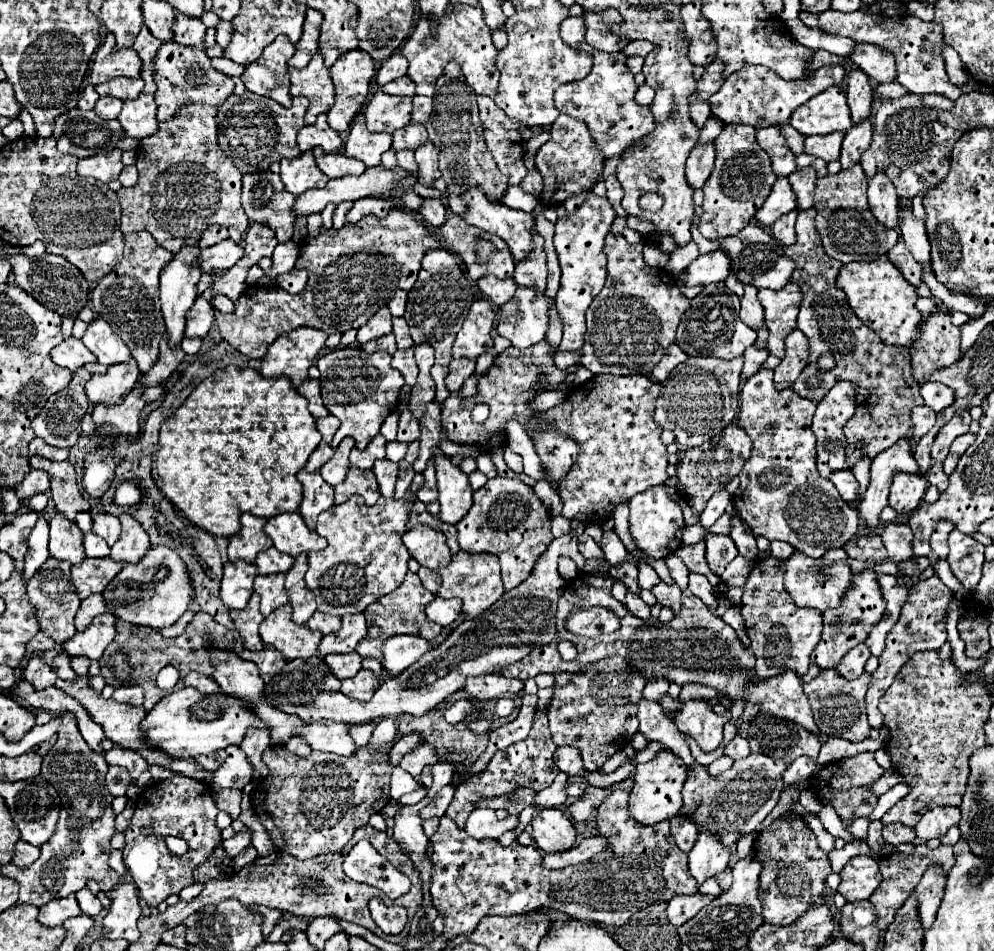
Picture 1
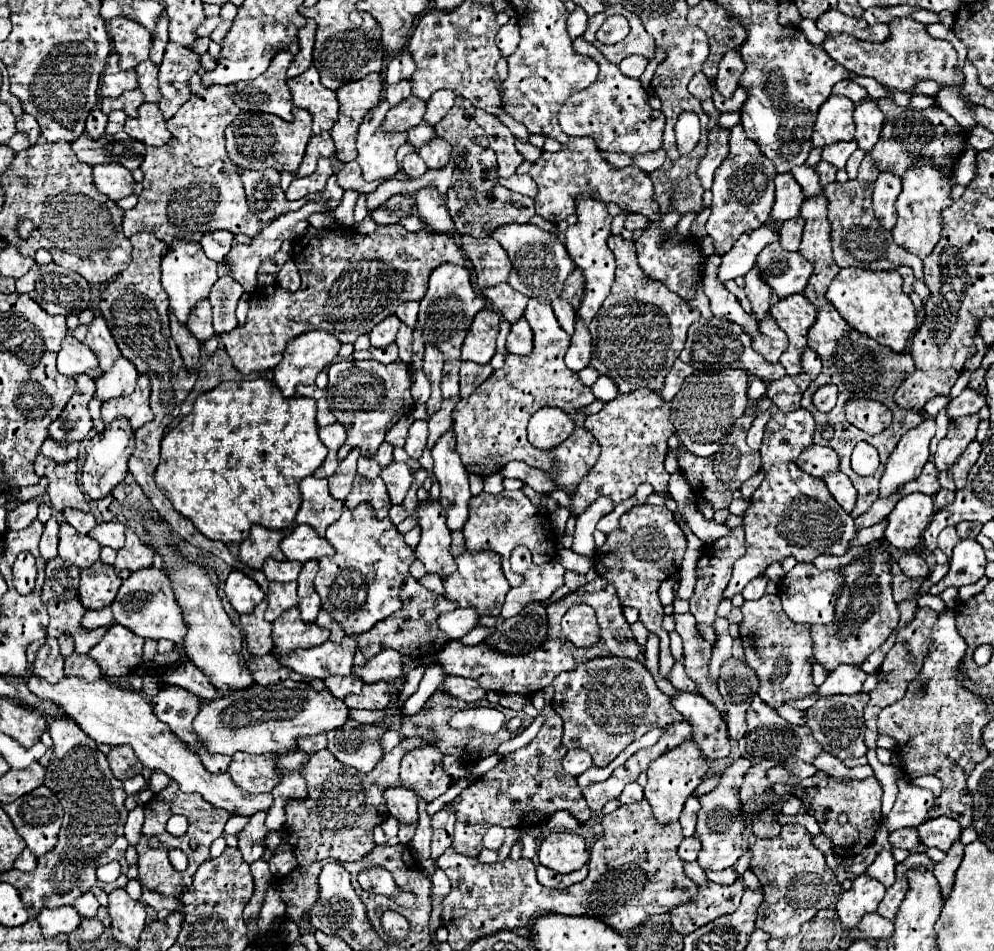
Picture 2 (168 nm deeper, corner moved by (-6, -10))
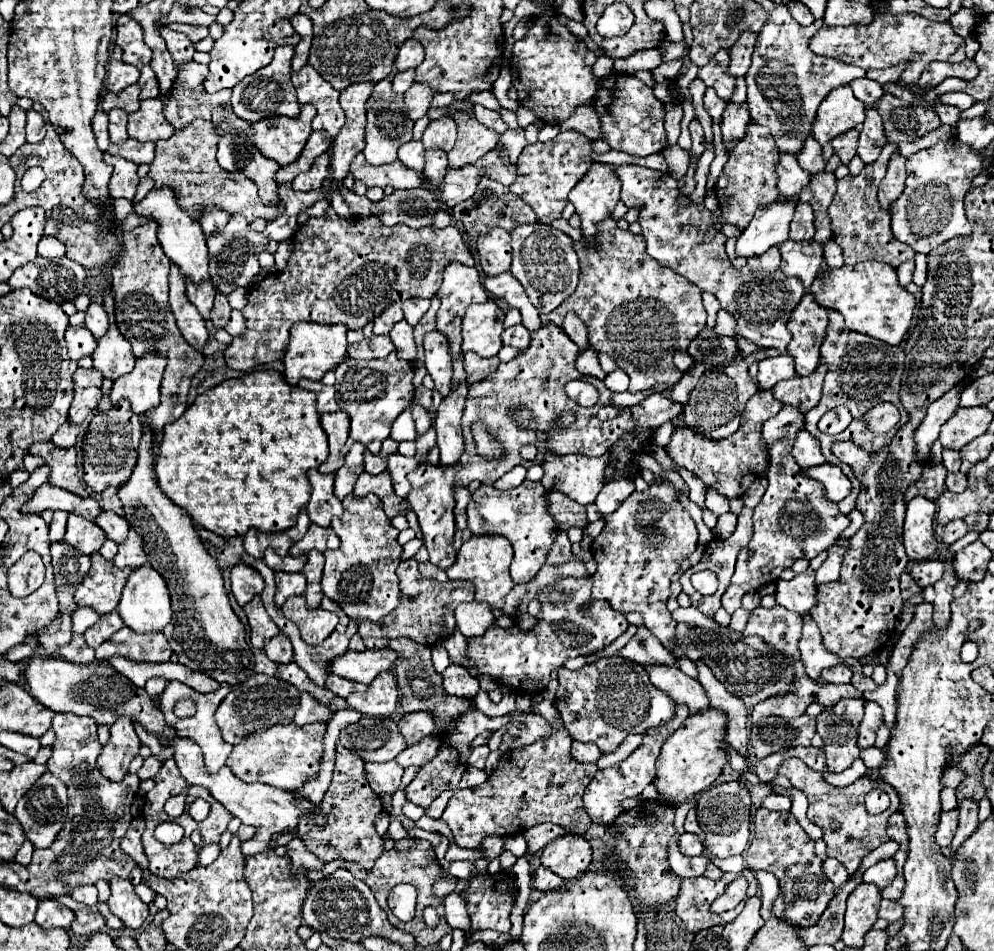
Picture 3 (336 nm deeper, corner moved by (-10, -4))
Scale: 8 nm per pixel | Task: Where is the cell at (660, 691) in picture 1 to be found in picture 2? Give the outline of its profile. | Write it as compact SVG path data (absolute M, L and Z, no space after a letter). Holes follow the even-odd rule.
M636 505L628 513L620 517L618 529L606 535L606 543L596 549L594 569L600 577L604 577L610 585L614 585L620 605L634 607L640 613L640 621L644 627L660 639L660 675L666 677L666 671L674 665L674 657L670 653L668 631L662 629L662 603L658 599L658 587L664 579L672 577L684 559L686 551L686 537L674 515L666 507L654 505ZM608 555L608 557L600 557ZM612 555L612 557L610 557Z

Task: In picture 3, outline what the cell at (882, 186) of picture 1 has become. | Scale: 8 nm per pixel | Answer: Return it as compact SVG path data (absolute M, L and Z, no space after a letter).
M892 155L890 163L888 163L888 171L886 177L882 179L880 187L878 187L878 201L882 205L882 209L890 209L892 201L896 201L900 197L900 193L904 191L904 181L906 181L906 167L904 167L906 157L902 155Z

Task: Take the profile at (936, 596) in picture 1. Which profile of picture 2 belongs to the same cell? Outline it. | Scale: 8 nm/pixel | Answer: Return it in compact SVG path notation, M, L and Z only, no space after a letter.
M920 607L914 615L914 619L902 629L898 631L896 635L896 643L894 647L888 651L882 667L880 667L880 681L876 685L876 689L870 693L870 701L868 705L864 707L864 721L866 721L866 731L864 731L864 743L868 749L876 749L876 739L878 739L878 729L876 729L876 719L878 719L878 713L896 703L898 699L902 699L906 695L906 689L910 685L910 681L914 681L922 669L922 661L926 657L926 651L930 647L930 631L932 631L932 625L934 625L934 619L938 619L938 613L930 607Z

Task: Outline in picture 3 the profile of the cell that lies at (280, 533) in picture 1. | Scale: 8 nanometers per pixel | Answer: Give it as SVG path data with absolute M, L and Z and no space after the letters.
M312 523L308 527L308 533L290 547L290 555L306 555L312 549L326 551L326 549L338 549L338 547L340 547L340 539L330 527L318 527Z

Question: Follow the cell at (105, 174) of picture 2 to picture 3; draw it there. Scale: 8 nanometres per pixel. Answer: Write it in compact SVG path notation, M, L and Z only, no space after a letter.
M104 155L104 161L110 163L114 167L112 179L110 179L110 195L114 199L118 197L126 197L126 199L134 199L136 195L136 185L138 185L138 165L130 163L122 157L114 157L114 155Z

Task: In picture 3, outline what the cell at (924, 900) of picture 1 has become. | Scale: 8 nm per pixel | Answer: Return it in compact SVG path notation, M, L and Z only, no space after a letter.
M964 799L960 803L960 825L954 835L954 841L950 843L952 853L956 853L962 847L962 843L976 831L976 827L978 827L978 803Z

